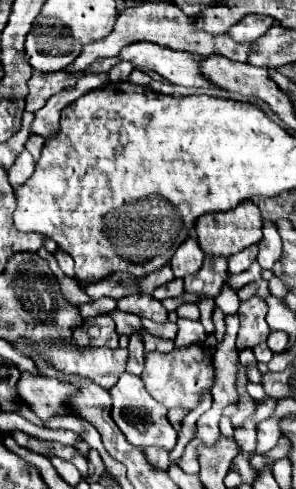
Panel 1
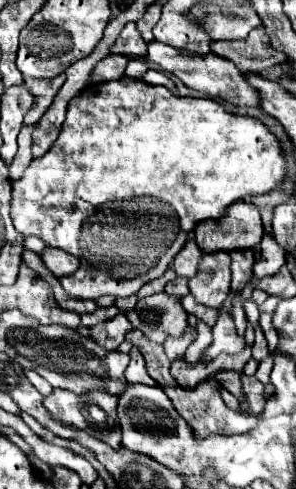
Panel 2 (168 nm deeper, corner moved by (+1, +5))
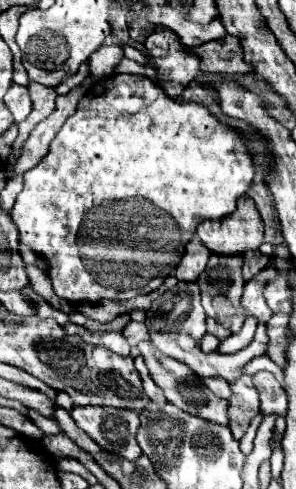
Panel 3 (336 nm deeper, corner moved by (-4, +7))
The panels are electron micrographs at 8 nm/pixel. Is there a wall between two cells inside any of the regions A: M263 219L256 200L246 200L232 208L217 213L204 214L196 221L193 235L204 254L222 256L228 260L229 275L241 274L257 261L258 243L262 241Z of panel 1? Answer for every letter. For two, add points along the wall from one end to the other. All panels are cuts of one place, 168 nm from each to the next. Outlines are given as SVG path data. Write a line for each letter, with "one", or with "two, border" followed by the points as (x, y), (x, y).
A: two, border (256, 245), (248, 245), (243, 250), (233, 253), (227, 259)

